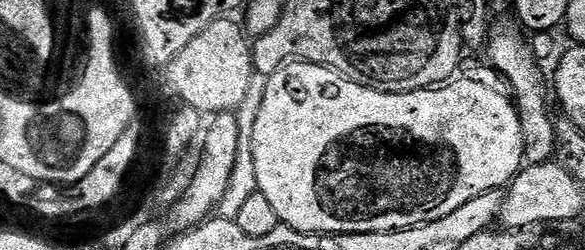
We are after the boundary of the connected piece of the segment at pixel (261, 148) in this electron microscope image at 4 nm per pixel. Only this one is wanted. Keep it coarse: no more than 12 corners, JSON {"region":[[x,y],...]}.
{"region":[[268,76],[256,186],[294,232],[412,228],[524,167],[506,95]]}

